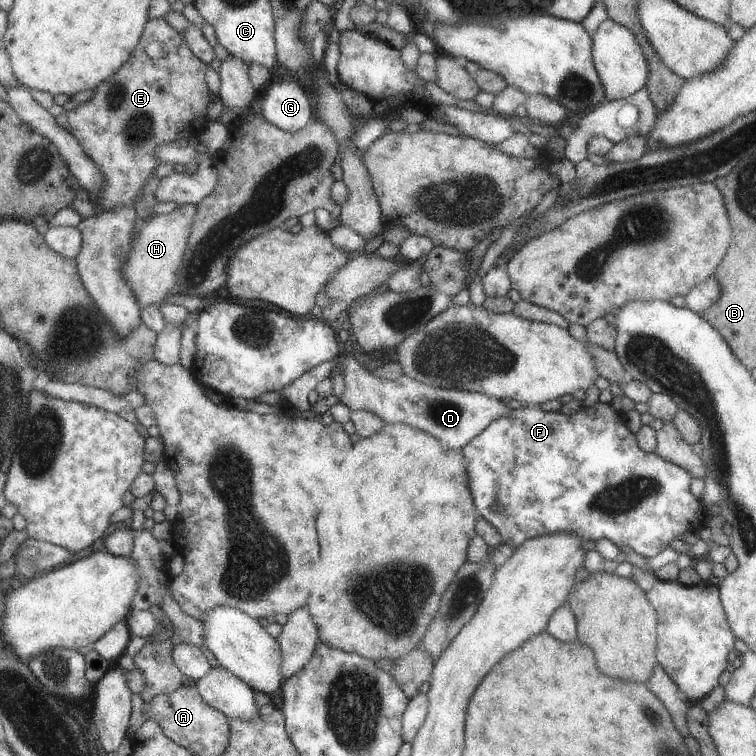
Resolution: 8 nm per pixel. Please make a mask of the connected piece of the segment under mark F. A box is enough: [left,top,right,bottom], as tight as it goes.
[458,401,703,558]

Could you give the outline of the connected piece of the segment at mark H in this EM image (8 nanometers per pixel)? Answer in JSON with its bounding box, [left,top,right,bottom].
[119,205,195,308]

